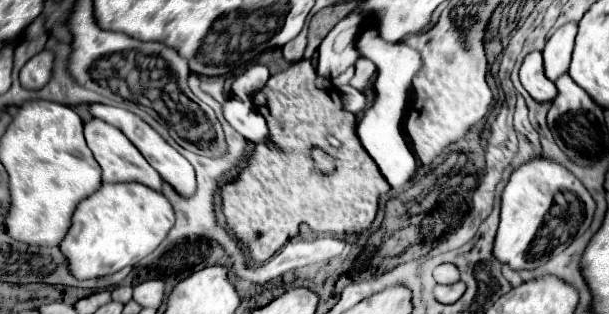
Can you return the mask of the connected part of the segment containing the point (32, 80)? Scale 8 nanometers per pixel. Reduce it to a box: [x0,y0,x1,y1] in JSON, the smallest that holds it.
[21,51,53,89]

